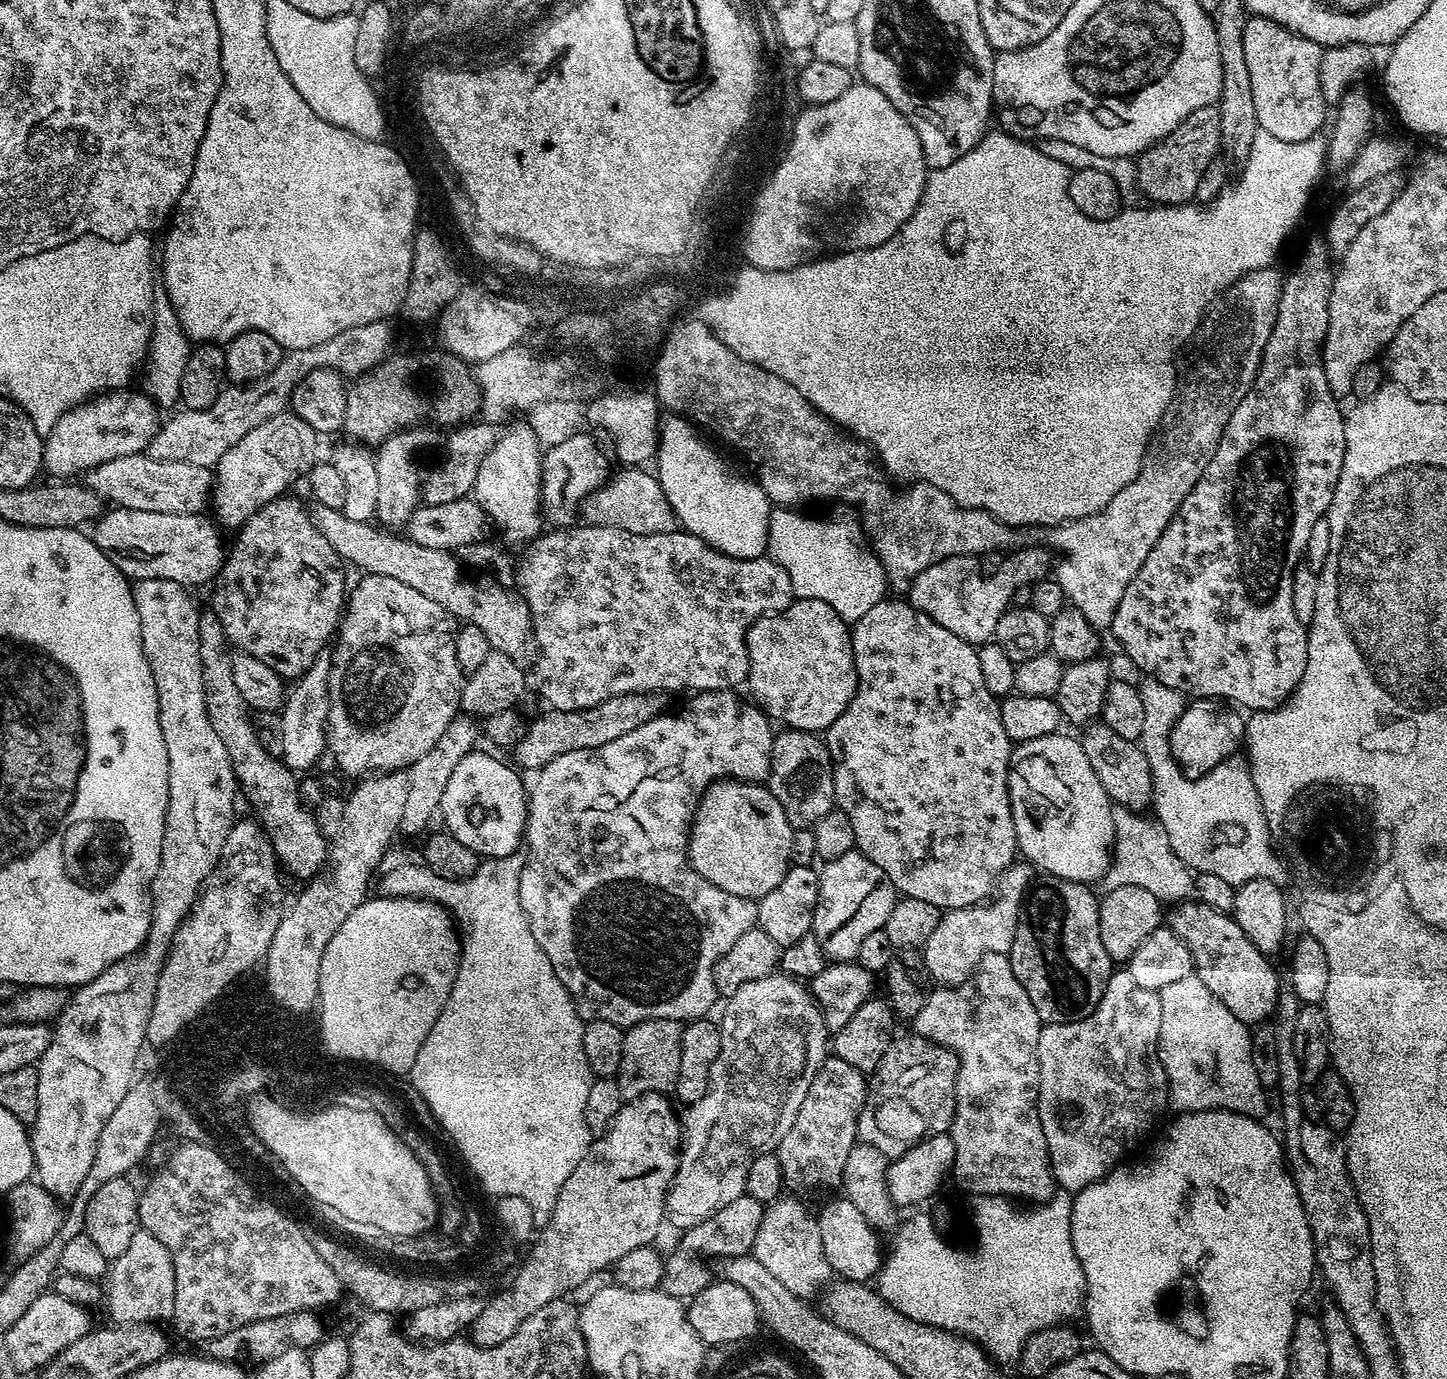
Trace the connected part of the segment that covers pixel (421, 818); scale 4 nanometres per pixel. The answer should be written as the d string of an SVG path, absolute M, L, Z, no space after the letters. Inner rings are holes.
M457 718L452 721L452 725L442 734L442 738L438 738L436 745L432 747L426 754L422 754L422 758L418 758L418 762L414 762L411 768L407 769L408 789L406 790L406 810L402 812L402 822L400 823L400 832L403 835L416 836L440 811L440 803L444 797L446 790L446 782L450 782L450 774L454 774L454 766L458 766L458 762L462 762L462 758L466 758L477 747L476 732L478 736L478 728L472 724L473 721L468 718Z

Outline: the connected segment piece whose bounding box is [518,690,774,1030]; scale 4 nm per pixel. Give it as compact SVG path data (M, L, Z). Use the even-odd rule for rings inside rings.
M728 690L701 692L693 695L689 700L692 701L680 713L670 713L671 711L669 711L667 714L661 714L650 722L622 734L622 738L614 738L614 742L608 742L606 746L593 748L592 751L577 755L575 758L563 756L550 762L544 768L539 769L537 776L540 777L537 778L536 785L533 788L531 785L530 788L526 848L528 844L532 853L529 854L528 861L526 859L523 861L520 869L518 898L522 902L522 910L526 914L526 918L530 922L530 934L534 934L534 942L538 942L542 954L546 954L546 958L550 958L550 966L554 970L554 974L558 974L562 986L566 986L566 990L572 996L572 1001L576 1003L576 1013L585 1022L589 1020L614 1022L619 1028L627 1030L633 1028L638 1022L658 1018L687 1022L707 1017L711 1013L708 1011L715 1006L716 1000L718 1001L714 982L716 963L722 954L726 954L726 950L730 950L730 946L734 946L734 942L738 942L738 938L742 938L742 934L746 934L748 928L757 927L758 924L757 901L743 900L734 894L726 894L726 890L718 890L718 886L706 882L706 878L702 878L691 868L688 876L682 876L682 878L688 878L688 884L676 886L680 890L672 890L672 892L680 892L680 896L684 896L684 900L688 900L688 904L692 904L692 908L696 908L696 916L700 916L700 920L704 920L704 924L708 924L708 928L664 928L650 923L635 924L625 928L588 928L584 924L572 926L572 908L576 908L576 900L580 900L580 896L584 896L584 892L588 892L588 888L596 888L596 884L612 884L612 876L614 876L612 864L684 864L688 861L688 833L692 827L692 818L696 815L696 806L700 803L701 796L709 786L726 779L742 780L749 784L764 784L767 781L770 774L772 737L774 735L774 728L769 717L765 716L759 707L751 708L750 705L743 704L736 694Z

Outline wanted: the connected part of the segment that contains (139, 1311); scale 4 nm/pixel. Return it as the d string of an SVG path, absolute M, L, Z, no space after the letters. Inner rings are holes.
M138 1230L129 1238L123 1250L107 1265L106 1279L102 1284L102 1300L108 1303L108 1312L117 1325L129 1325L153 1321L160 1307L169 1303L174 1288L172 1256L154 1238L154 1234Z

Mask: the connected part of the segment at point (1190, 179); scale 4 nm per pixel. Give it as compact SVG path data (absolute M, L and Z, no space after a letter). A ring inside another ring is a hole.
M1219 107L1203 108L1187 116L1174 131L1165 136L1159 144L1152 145L1147 152L1141 152L1135 161L1136 187L1139 195L1152 200L1156 206L1184 206L1187 200L1196 200L1198 178L1206 166L1217 159L1220 152L1220 110Z

